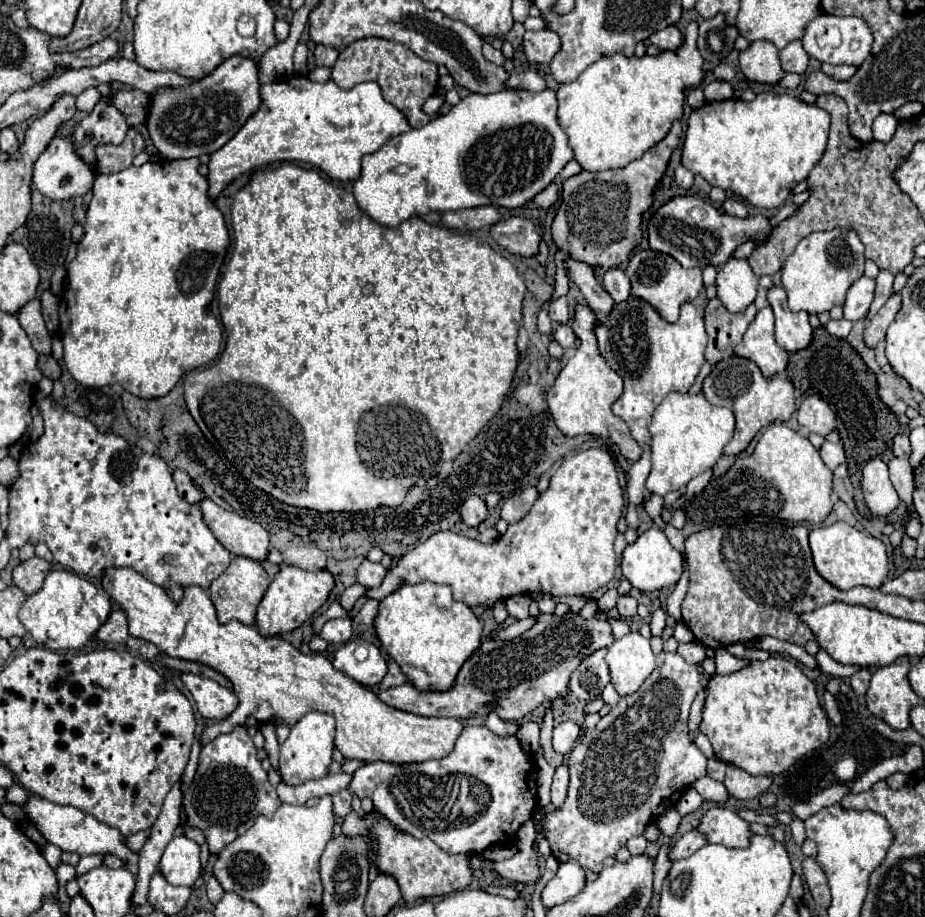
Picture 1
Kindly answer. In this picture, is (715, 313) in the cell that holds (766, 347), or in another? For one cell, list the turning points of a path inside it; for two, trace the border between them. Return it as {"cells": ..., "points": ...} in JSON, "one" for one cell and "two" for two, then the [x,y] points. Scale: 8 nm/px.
{"cells":"two","points":[[734,354],[735,347],[742,340],[744,332],[748,329],[748,324],[755,318],[758,310]]}

